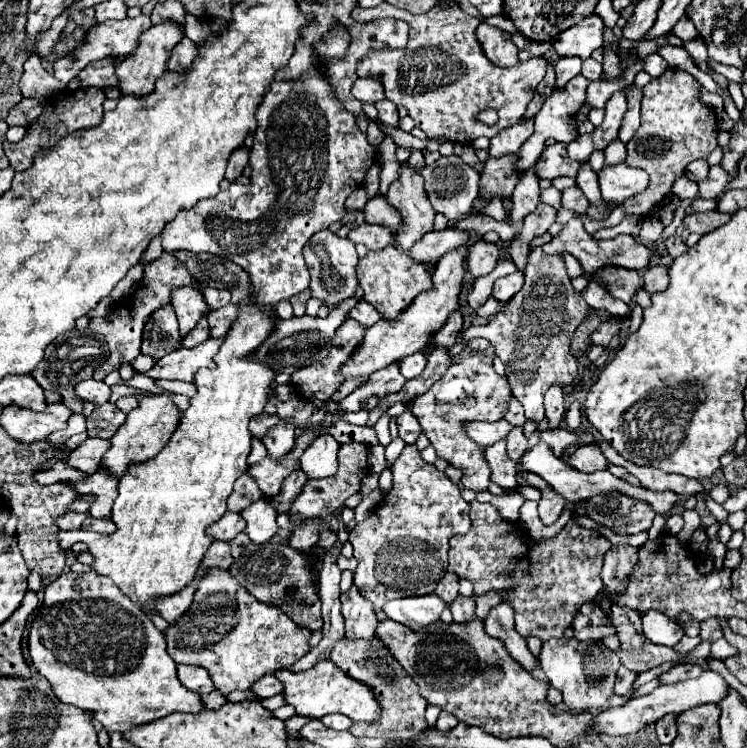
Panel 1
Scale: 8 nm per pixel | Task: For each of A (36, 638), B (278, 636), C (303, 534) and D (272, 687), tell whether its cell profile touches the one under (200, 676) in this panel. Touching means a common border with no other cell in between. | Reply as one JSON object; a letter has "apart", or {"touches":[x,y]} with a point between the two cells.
{"A":{"touches":[183,684]},"B":{"touches":[201,667]},"C":"apart","D":"apart"}

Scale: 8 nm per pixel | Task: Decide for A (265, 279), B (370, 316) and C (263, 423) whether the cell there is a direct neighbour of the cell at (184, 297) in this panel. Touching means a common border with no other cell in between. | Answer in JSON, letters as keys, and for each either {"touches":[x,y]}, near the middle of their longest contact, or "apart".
{"A":"apart","B":"apart","C":"apart"}

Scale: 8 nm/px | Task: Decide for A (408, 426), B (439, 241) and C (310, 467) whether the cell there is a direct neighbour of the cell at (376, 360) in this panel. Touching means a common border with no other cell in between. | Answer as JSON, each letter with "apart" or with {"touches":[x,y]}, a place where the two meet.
{"A":"apart","B":{"touches":[453,249]},"C":"apart"}

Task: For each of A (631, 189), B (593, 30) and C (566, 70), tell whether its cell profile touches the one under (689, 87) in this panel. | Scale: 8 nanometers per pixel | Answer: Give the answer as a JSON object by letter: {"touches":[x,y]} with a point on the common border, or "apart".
{"A":{"touches":[646,174]},"B":"apart","C":"apart"}

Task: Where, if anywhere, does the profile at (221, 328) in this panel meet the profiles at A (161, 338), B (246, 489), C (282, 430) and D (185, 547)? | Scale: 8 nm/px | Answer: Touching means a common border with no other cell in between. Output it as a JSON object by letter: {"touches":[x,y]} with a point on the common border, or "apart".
{"A":"apart","B":"apart","C":"apart","D":{"touches":[234,319]}}

